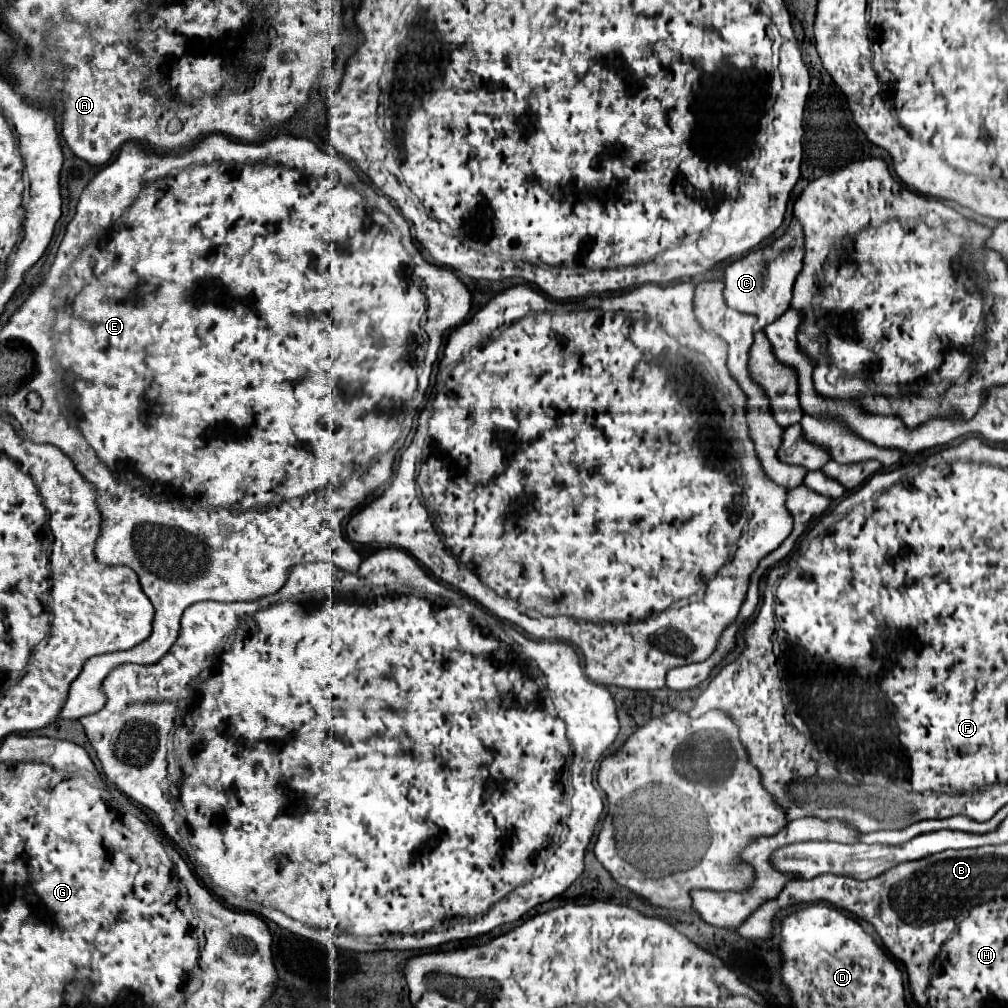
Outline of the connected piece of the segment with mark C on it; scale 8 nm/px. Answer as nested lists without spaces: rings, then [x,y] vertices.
[[[792,220],[782,238],[774,240],[768,246],[752,250],[746,256],[736,258],[726,266],[724,276],[726,304],[744,314],[756,314],[758,320],[754,324],[754,332],[766,328],[766,324],[774,322],[788,310],[792,300],[792,284],[802,270],[802,256],[804,256],[802,224]]]

